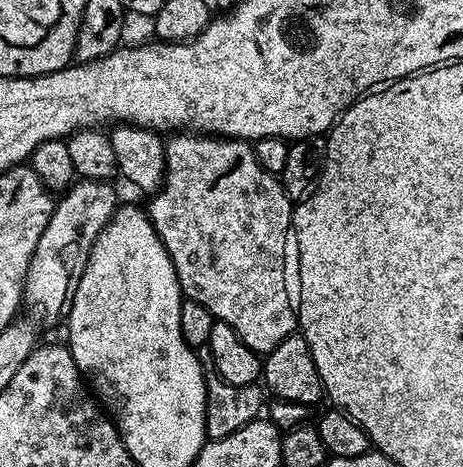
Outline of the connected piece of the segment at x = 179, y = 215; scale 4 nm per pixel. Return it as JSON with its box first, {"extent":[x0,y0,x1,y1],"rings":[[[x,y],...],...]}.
{"extent":[147,133,298,353],"rings":[[[204,133],[174,134],[165,145],[165,179],[150,199],[153,200],[150,201],[149,207],[147,206],[149,220],[153,223],[155,233],[163,241],[171,261],[175,265],[175,273],[184,298],[199,301],[199,305],[203,305],[203,309],[207,309],[216,322],[231,325],[231,329],[235,329],[235,333],[239,333],[243,345],[247,345],[259,353],[273,351],[288,335],[294,334],[295,328],[298,326],[297,312],[294,300],[292,298],[289,300],[289,287],[285,284],[285,245],[286,243],[288,245],[291,235],[294,204],[286,193],[284,185],[281,184],[280,178],[267,173],[267,169],[263,169],[263,165],[259,165],[252,146],[246,140],[223,139]]]}

